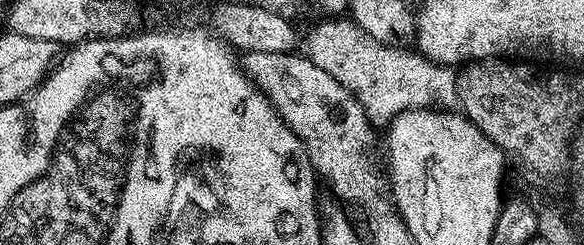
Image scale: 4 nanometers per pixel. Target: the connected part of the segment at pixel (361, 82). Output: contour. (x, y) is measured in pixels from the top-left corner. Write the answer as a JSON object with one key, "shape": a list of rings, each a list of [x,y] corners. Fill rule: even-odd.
{"shape":[[[344,16],[337,18],[323,19],[322,23],[316,25],[308,34],[305,35],[304,53],[318,68],[328,72],[335,77],[344,88],[356,96],[371,122],[378,126],[389,125],[395,116],[410,110],[421,109],[451,109],[457,105],[457,92],[455,80],[457,73],[449,66],[442,66],[438,63],[426,59],[421,53],[404,52],[402,48],[381,43],[369,36],[354,20]]]}

